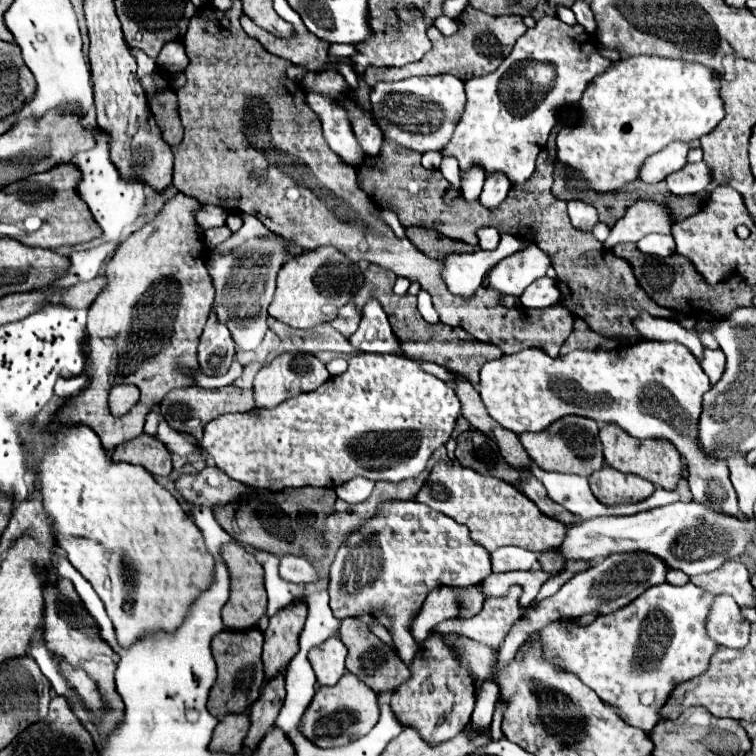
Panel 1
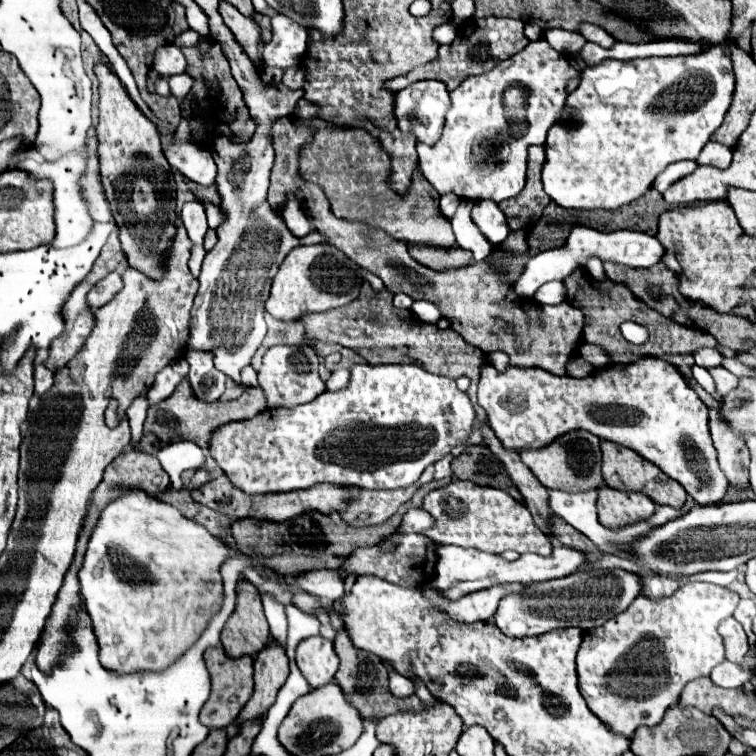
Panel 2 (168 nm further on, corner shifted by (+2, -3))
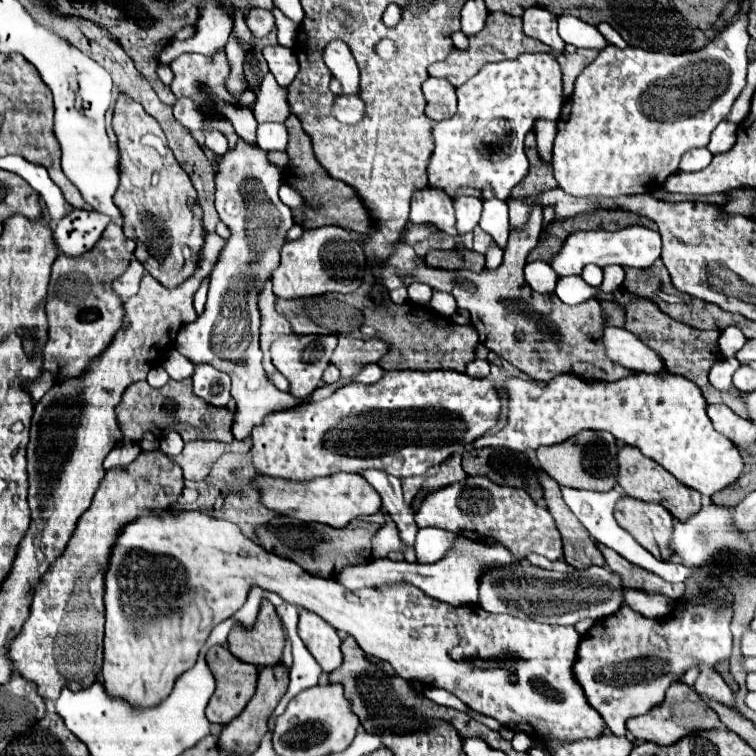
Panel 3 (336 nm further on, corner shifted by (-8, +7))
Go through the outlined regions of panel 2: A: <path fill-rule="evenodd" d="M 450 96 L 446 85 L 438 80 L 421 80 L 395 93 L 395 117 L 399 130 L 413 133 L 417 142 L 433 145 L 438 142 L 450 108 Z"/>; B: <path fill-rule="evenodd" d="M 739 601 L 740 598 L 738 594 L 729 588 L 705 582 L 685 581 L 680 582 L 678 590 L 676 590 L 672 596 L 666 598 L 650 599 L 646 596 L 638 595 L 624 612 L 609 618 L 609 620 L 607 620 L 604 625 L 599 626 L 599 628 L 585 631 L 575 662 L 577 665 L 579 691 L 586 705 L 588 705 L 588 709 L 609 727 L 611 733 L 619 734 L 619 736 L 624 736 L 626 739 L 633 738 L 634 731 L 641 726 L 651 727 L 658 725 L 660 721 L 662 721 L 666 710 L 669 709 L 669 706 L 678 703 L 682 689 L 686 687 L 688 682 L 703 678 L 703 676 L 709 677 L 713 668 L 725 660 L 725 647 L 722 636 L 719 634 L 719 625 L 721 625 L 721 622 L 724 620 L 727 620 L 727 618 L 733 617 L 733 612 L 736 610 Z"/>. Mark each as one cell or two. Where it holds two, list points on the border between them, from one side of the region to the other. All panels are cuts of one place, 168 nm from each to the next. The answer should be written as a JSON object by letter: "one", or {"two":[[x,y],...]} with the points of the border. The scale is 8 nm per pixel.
{"A":"one","B":"one"}

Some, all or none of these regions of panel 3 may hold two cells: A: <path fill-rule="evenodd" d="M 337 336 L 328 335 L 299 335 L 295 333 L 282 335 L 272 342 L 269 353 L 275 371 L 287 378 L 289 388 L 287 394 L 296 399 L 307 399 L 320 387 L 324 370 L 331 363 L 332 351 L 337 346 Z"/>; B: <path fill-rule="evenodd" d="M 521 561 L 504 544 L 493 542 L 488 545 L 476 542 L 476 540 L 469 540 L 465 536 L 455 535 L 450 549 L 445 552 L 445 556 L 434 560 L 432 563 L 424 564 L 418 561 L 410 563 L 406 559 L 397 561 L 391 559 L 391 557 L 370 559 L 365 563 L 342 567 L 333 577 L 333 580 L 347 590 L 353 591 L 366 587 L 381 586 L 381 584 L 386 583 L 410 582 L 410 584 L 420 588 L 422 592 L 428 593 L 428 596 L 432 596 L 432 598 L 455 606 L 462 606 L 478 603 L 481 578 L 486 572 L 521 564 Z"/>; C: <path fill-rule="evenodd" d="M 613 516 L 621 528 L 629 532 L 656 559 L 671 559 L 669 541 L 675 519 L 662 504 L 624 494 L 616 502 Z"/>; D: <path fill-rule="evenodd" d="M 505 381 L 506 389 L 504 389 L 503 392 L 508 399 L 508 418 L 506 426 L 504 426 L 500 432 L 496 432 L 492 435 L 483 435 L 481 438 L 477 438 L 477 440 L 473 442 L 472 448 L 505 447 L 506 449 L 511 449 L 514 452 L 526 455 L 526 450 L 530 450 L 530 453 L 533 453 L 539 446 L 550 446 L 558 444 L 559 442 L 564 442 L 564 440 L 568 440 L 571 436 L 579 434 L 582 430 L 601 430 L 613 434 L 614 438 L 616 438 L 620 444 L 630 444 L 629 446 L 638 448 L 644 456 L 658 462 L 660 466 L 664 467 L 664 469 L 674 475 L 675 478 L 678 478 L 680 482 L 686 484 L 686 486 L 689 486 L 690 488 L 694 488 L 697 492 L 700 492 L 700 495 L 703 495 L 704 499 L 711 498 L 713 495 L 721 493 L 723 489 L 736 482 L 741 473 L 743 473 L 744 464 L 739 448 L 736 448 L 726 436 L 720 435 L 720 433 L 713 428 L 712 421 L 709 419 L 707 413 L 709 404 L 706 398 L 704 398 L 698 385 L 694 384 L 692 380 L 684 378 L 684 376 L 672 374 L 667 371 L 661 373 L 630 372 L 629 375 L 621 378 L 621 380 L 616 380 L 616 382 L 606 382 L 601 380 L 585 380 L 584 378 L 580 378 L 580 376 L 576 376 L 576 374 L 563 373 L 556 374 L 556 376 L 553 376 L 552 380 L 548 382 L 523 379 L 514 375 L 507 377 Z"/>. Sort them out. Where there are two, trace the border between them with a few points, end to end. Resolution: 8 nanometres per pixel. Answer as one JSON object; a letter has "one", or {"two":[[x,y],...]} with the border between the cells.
{"A":"one","B":"one","C":"one","D":"one"}

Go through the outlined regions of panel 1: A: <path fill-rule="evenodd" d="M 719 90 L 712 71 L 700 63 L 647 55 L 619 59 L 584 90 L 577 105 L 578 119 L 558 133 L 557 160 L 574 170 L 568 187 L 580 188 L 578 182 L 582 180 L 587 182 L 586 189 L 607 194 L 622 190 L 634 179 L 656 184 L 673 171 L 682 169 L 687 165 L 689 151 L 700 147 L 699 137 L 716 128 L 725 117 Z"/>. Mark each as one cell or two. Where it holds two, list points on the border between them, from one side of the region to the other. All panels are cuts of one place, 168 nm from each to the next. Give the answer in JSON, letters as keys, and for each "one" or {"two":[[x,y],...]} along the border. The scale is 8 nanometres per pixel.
{"A":{"two":[[698,140],[677,140],[657,150],[639,167],[636,175],[637,178]]}}

